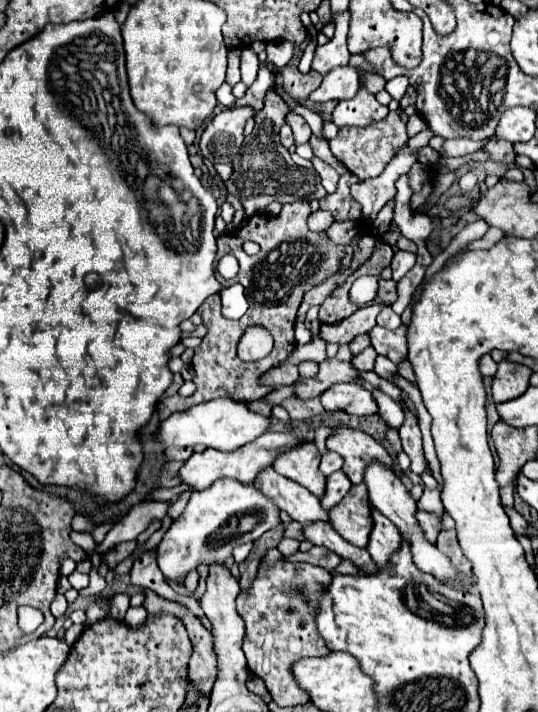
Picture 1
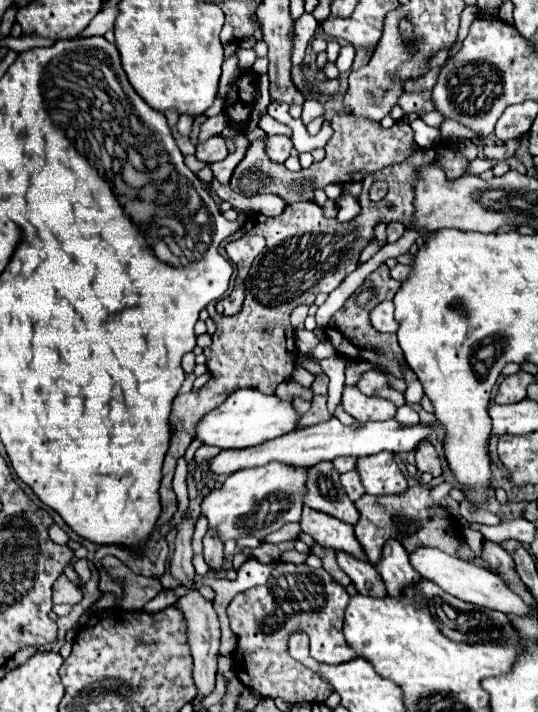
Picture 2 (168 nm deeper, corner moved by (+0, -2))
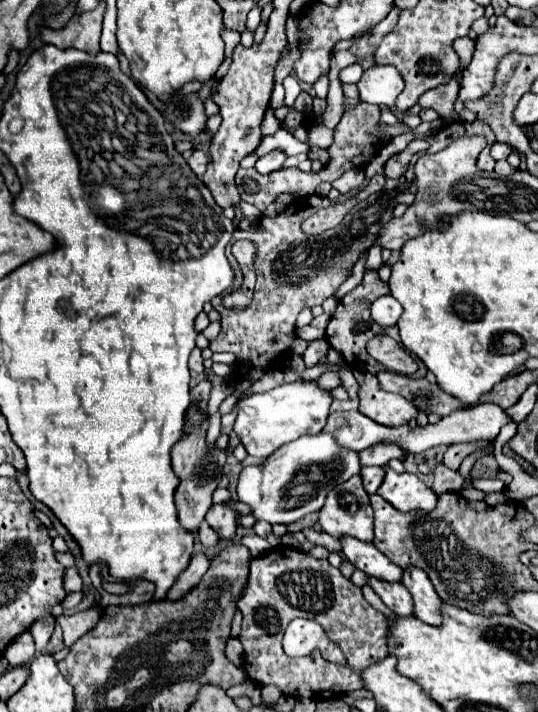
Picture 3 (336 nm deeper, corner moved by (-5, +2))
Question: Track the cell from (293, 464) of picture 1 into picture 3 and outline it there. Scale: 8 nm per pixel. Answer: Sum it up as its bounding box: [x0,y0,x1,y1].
[318,476,374,544]

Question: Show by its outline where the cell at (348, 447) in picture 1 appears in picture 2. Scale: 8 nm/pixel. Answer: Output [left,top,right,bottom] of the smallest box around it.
[357,452,407,494]

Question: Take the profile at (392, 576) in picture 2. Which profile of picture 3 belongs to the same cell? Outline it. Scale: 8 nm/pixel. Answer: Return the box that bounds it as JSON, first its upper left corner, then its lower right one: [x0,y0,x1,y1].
[402,568,442,626]

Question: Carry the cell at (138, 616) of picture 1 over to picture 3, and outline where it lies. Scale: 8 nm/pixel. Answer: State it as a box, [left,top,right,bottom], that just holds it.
[168,552,210,600]

